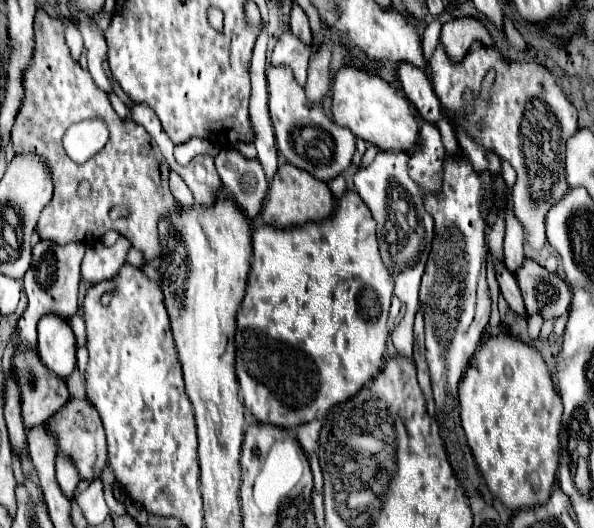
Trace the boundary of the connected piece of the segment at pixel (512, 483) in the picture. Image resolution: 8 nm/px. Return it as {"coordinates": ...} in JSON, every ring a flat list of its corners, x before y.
{"coordinates":[[512,334,484,340,460,380,458,394,462,428,492,496,510,510,544,504,560,460,562,402,540,352]]}

